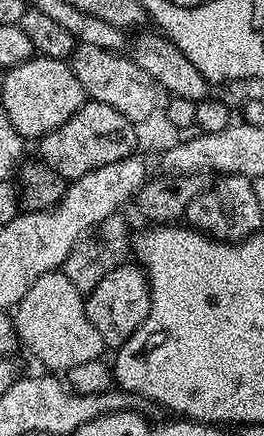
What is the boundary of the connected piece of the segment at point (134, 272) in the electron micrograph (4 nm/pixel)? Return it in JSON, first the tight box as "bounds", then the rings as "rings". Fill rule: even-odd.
{"bounds":[85,261,151,349],"rings":[[[124,261],[118,267],[106,273],[96,287],[85,295],[85,313],[93,321],[93,329],[101,333],[104,348],[118,349],[141,329],[145,317],[149,317],[151,308],[151,286],[147,272],[138,262]]]}

